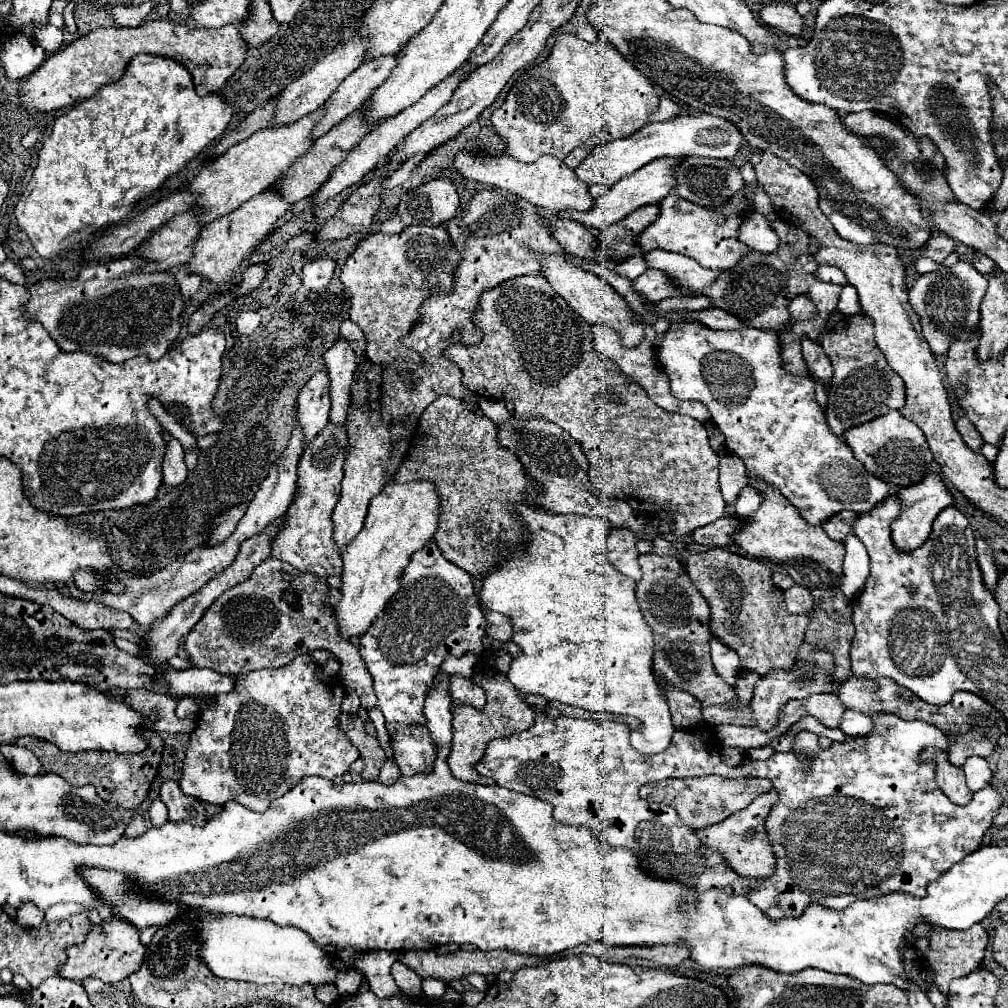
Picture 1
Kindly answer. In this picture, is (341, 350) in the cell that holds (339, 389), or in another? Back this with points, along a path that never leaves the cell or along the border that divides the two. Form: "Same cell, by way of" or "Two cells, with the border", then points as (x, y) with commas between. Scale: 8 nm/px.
Same cell, by way of (335, 376)

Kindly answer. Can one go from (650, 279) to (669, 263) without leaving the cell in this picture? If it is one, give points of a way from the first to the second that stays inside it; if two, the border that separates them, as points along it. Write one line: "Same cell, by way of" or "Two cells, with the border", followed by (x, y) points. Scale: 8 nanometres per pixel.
Two cells, with the border (648, 269), (655, 269), (664, 272), (666, 274), (666, 277), (670, 279), (670, 283), (672, 283), (672, 285), (674, 285), (676, 289), (680, 290)

